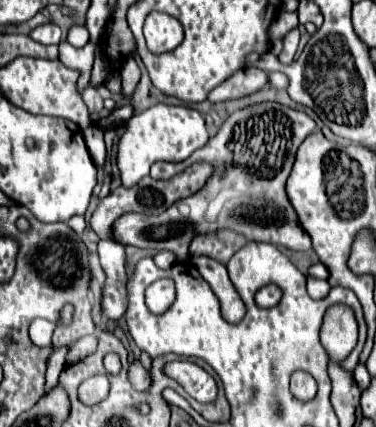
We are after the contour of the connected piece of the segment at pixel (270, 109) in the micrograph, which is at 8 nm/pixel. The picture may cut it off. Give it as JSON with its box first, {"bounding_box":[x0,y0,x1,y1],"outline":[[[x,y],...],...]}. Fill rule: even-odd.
{"bounding_box":[113,104,315,258],"outline":[[[255,104],[231,114],[221,130],[185,162],[179,164],[153,164],[150,176],[166,180],[195,162],[209,162],[213,174],[205,186],[187,198],[177,200],[163,214],[141,216],[125,214],[115,222],[113,240],[125,246],[173,250],[177,258],[185,258],[189,244],[199,234],[217,230],[233,230],[251,242],[269,242],[291,250],[309,250],[311,238],[299,224],[289,196],[285,194],[285,182],[291,174],[295,152],[299,144],[315,130],[315,122],[301,110],[291,110],[281,104]],[[263,118],[263,130],[261,130]]]}

